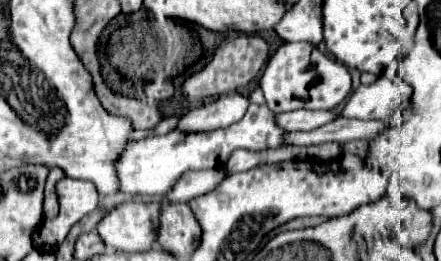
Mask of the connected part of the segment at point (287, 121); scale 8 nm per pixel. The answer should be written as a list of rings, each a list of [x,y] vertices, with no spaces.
[[[292,110],[274,116],[276,124],[286,132],[310,131],[334,120],[332,112],[322,110]]]

